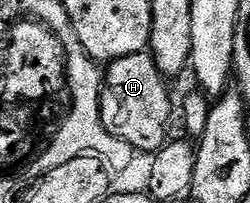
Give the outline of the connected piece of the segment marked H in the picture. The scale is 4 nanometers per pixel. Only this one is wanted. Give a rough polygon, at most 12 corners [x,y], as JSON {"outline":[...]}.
{"outline":[[152,53],[108,63],[101,119],[134,151],[170,137],[175,98]]}

